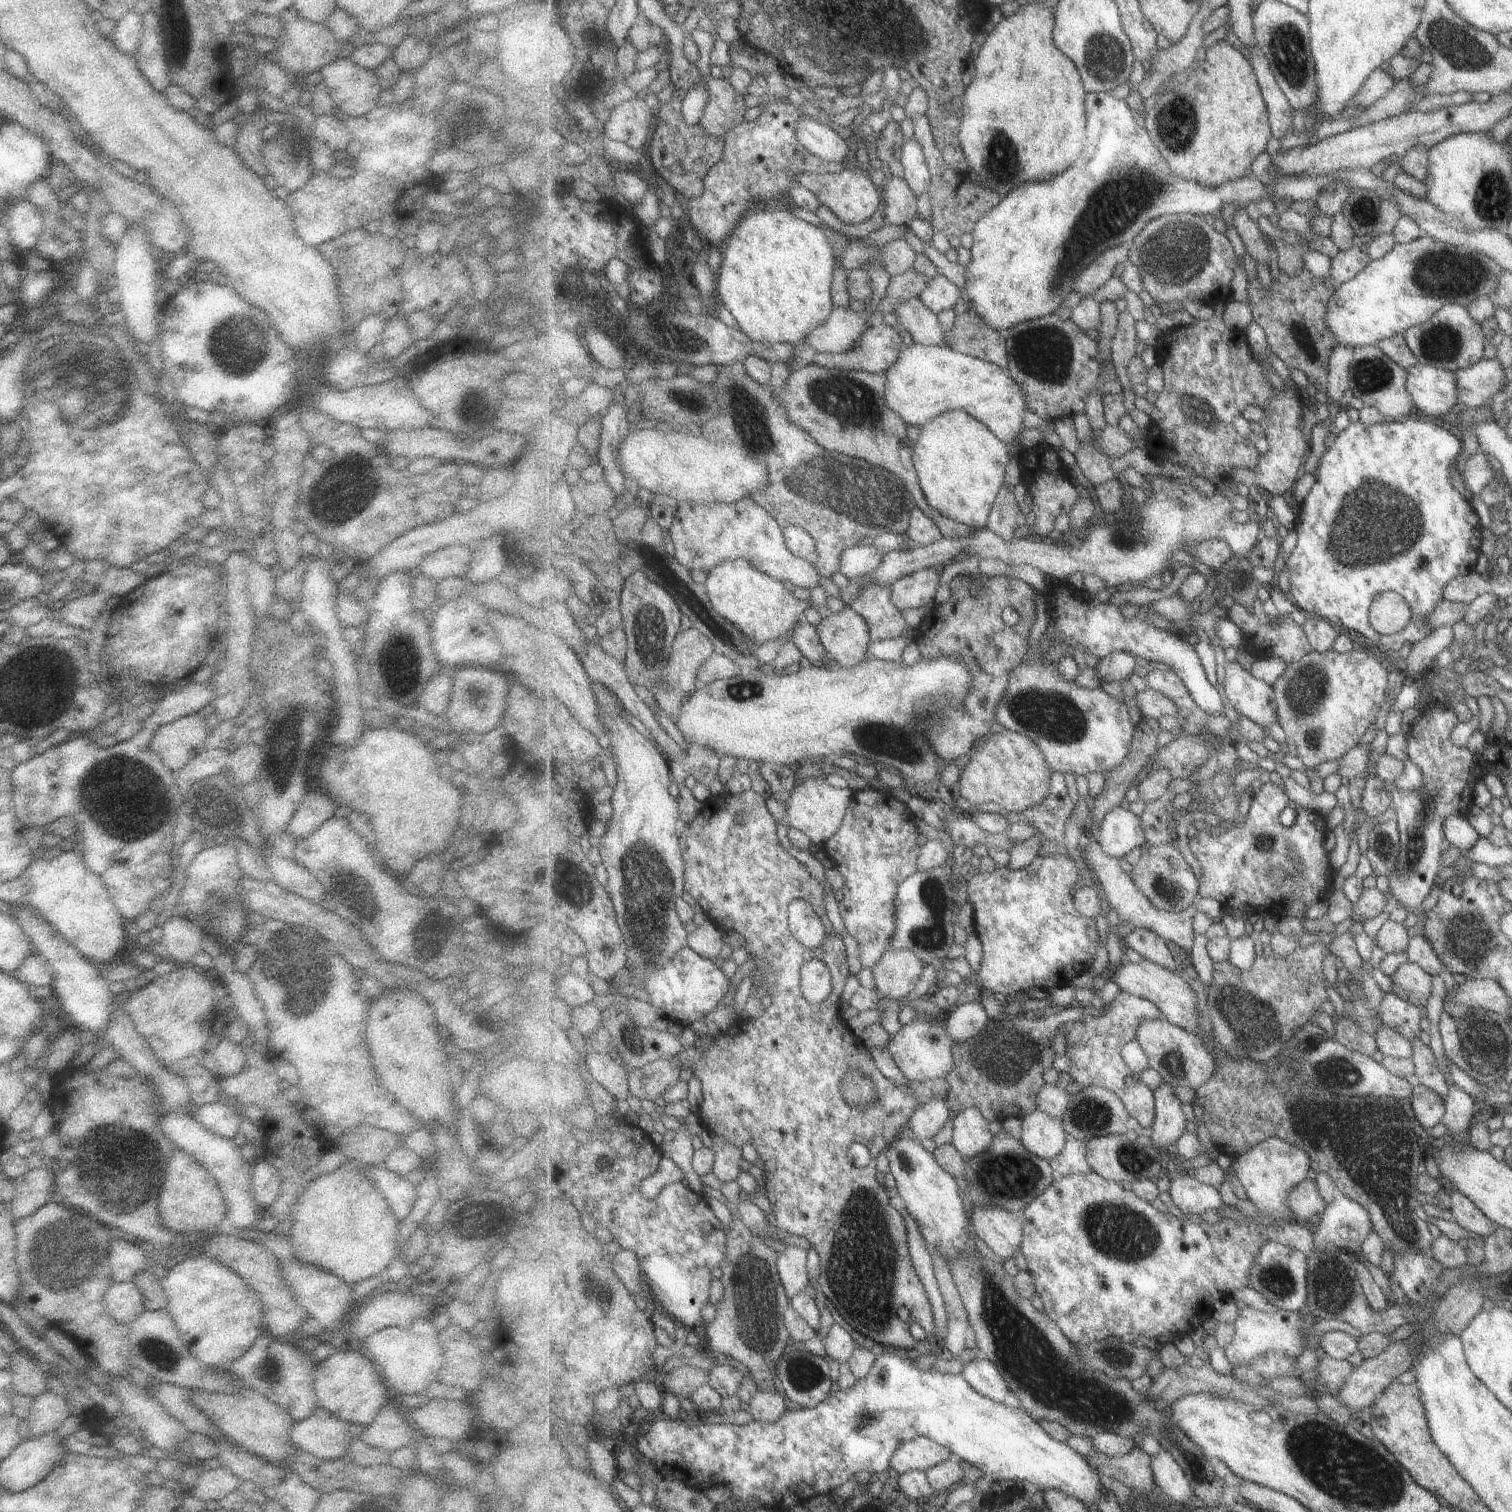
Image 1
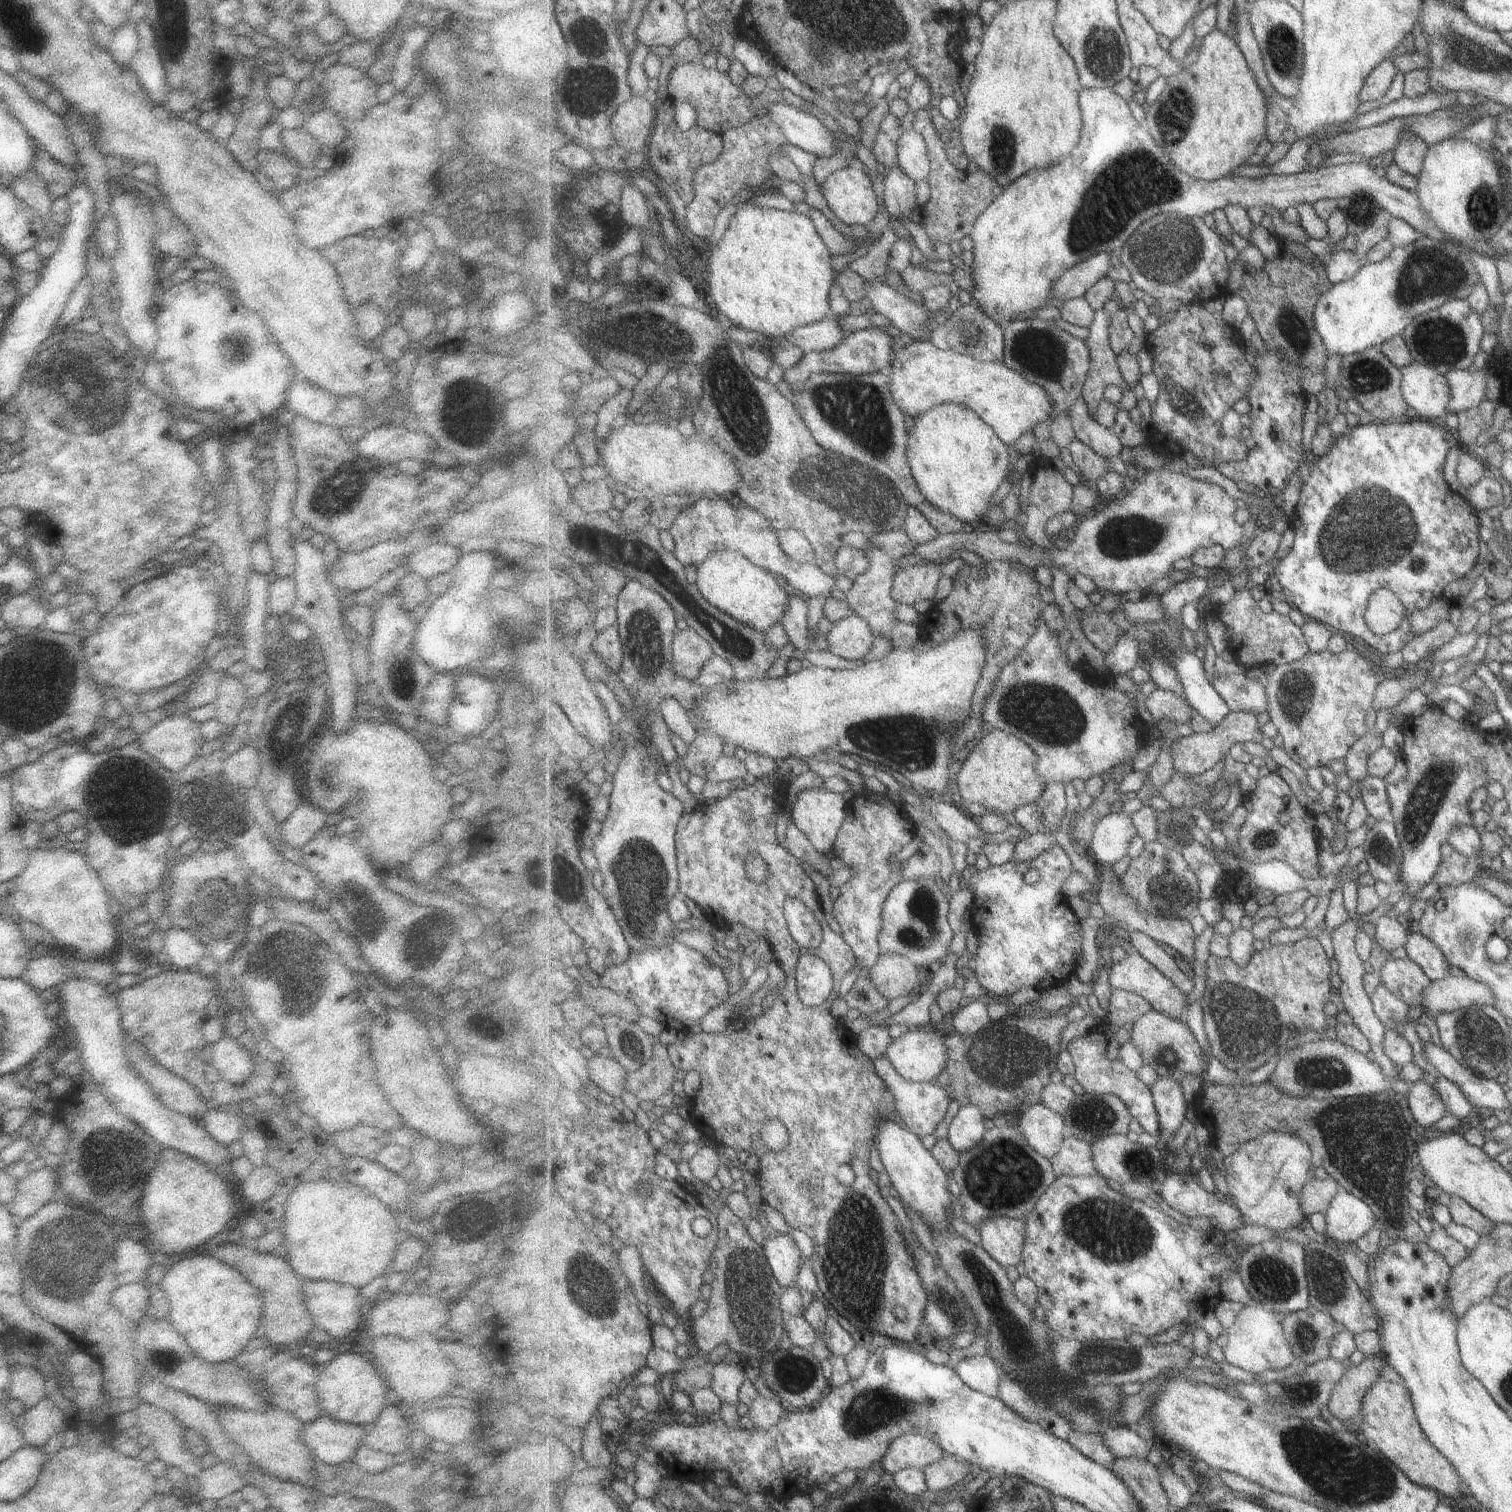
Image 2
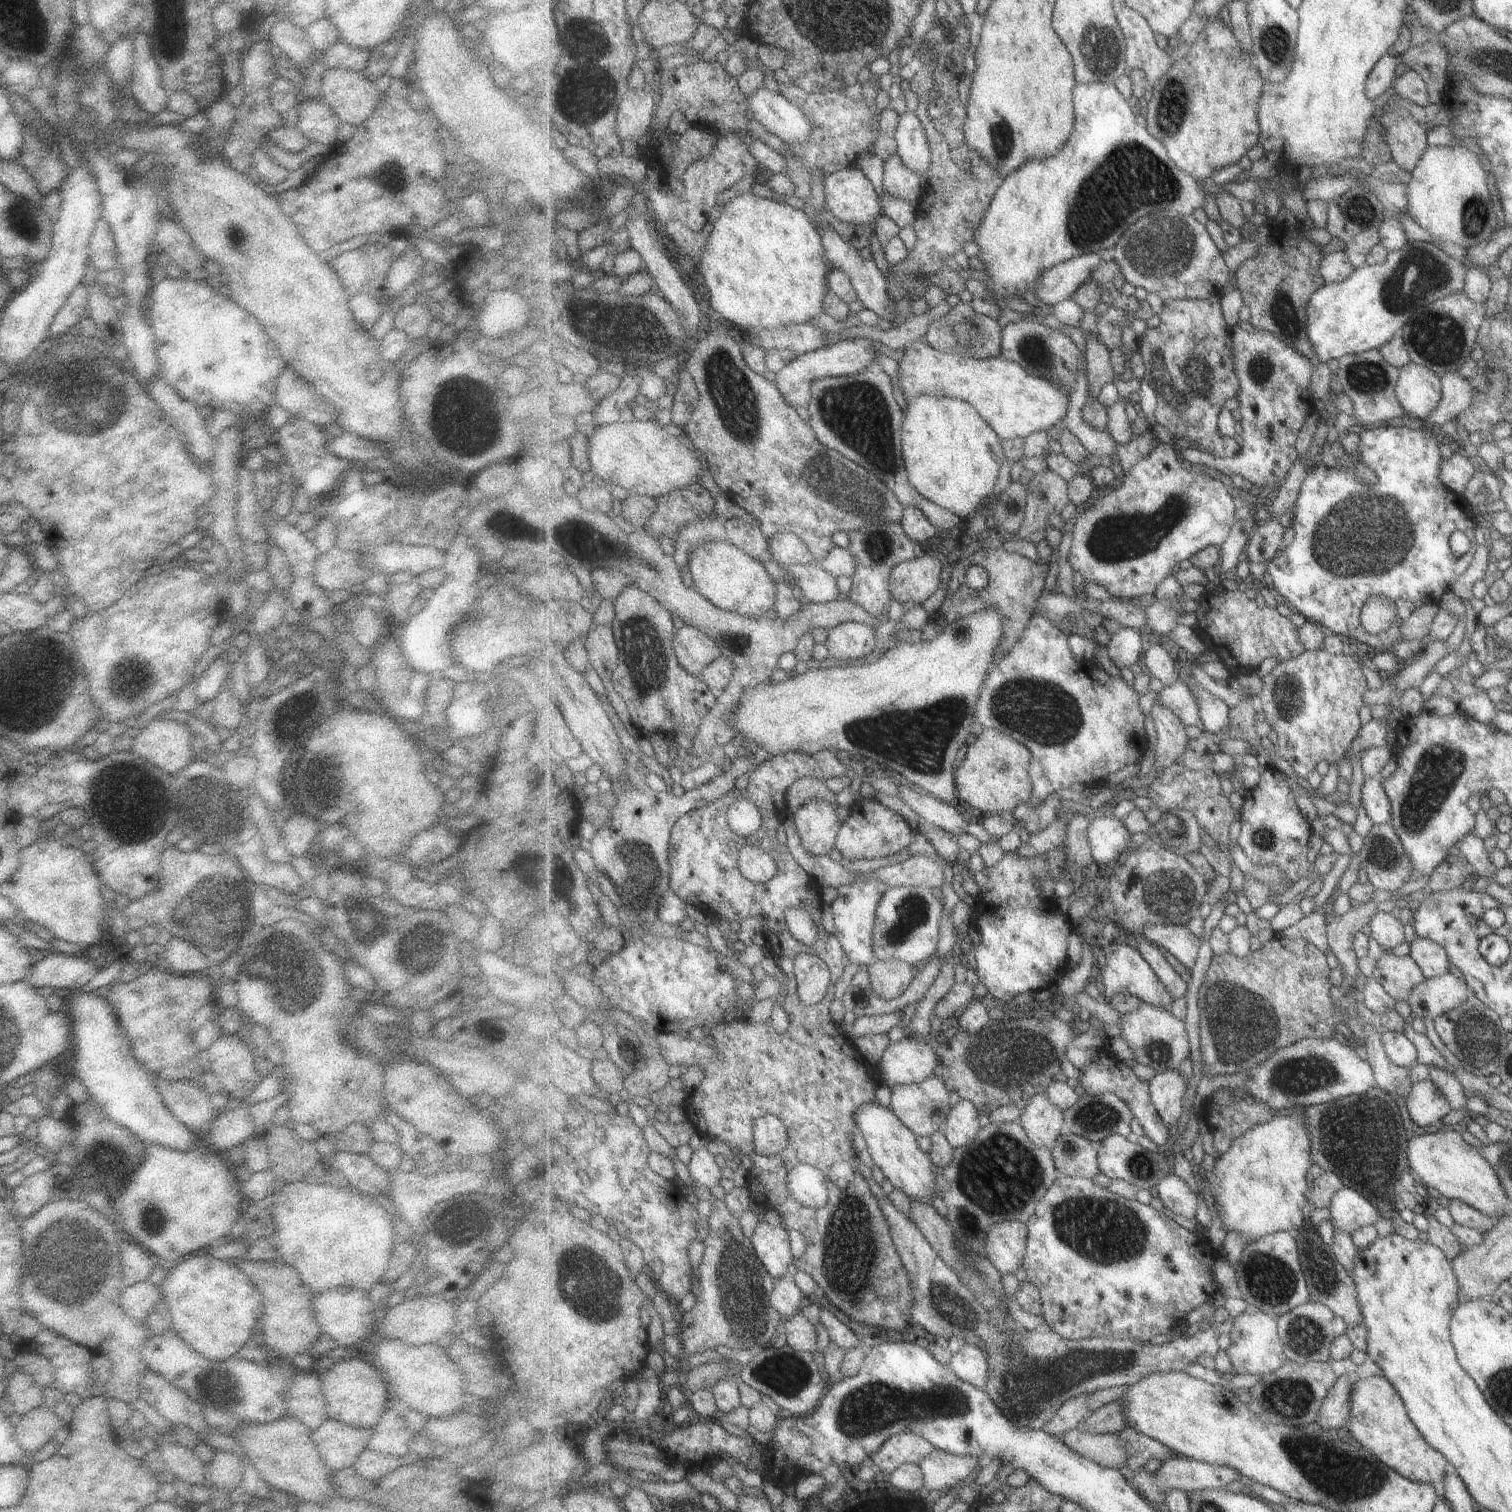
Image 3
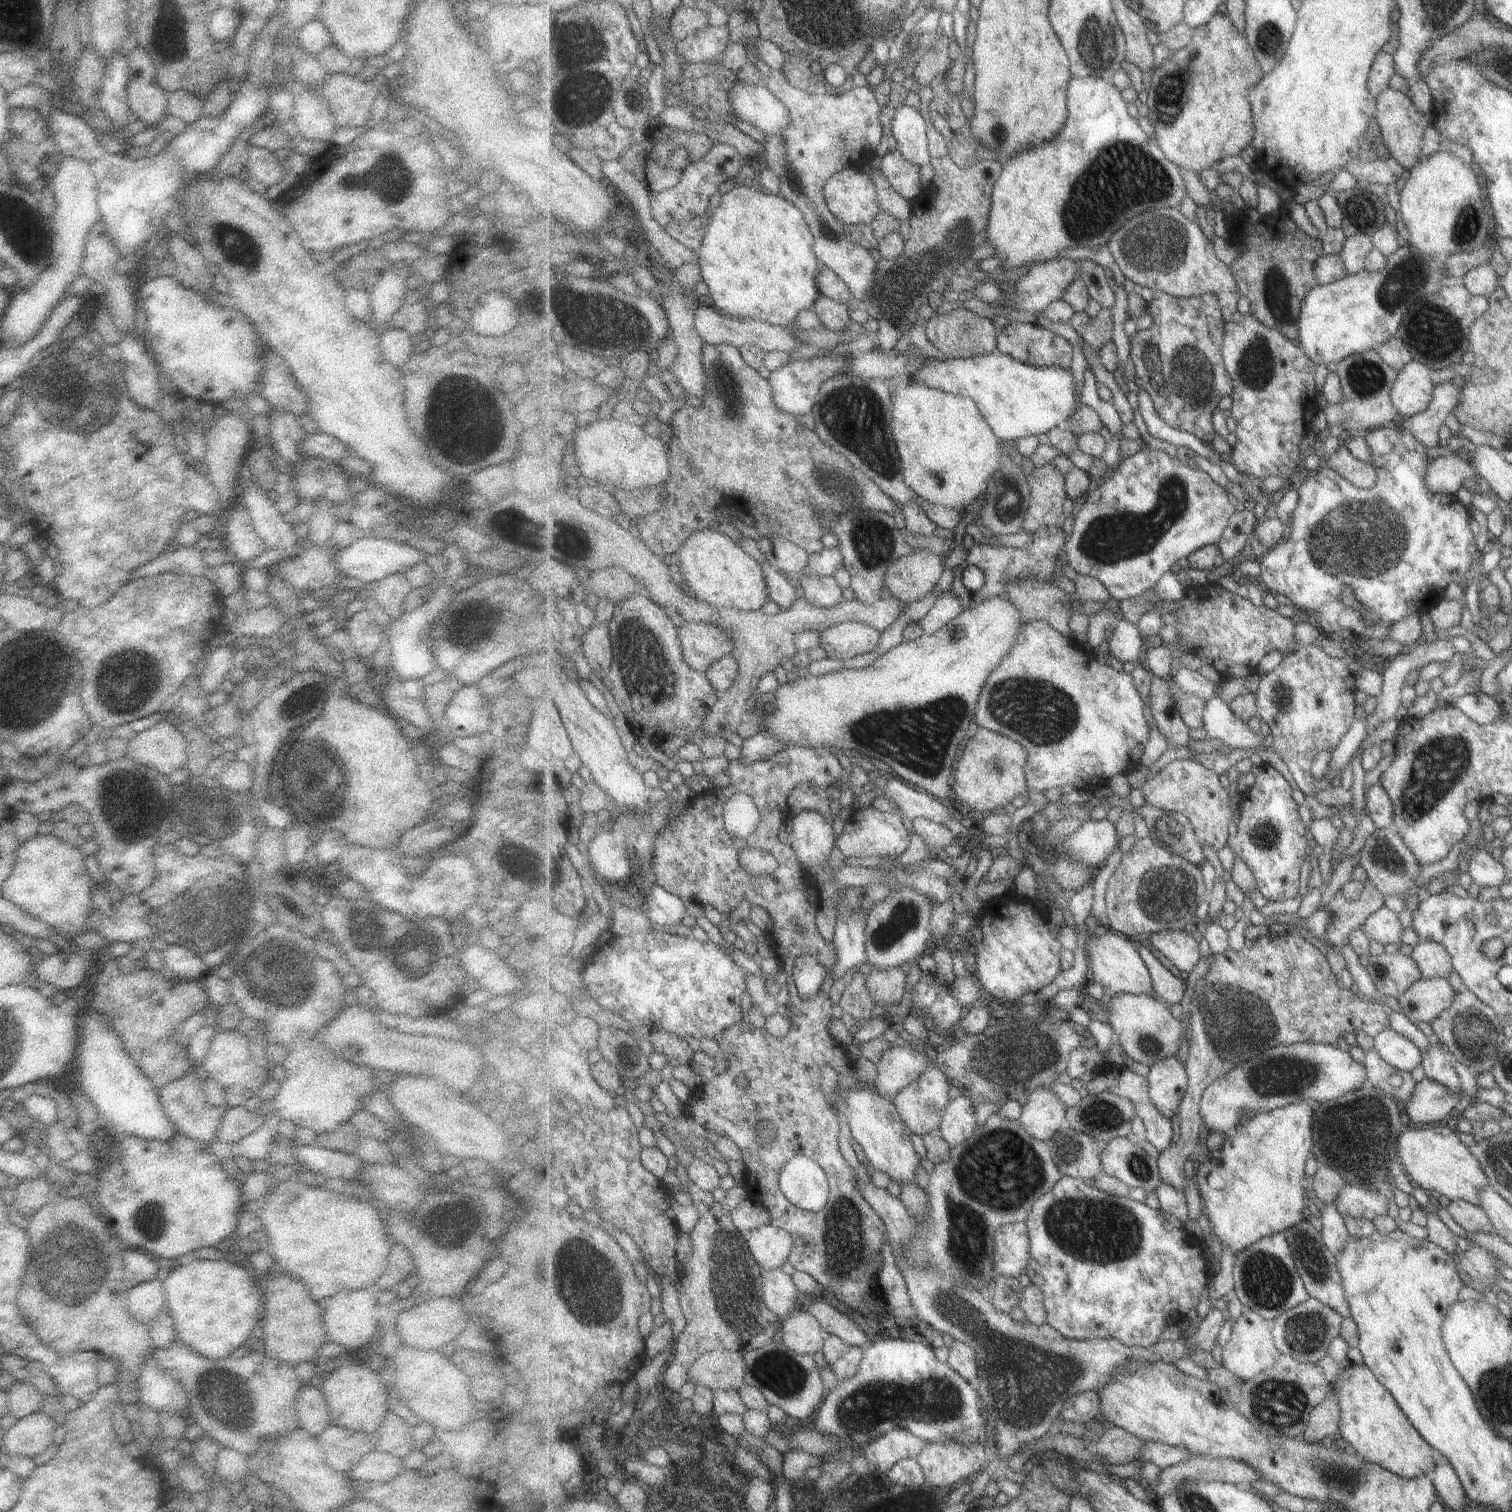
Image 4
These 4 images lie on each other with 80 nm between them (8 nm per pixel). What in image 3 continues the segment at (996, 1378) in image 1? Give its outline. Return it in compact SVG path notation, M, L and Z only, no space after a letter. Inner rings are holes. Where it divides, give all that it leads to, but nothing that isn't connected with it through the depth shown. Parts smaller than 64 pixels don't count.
M967 1344L953 1354L950 1367L961 1380L983 1389L990 1379L988 1354L975 1344Z

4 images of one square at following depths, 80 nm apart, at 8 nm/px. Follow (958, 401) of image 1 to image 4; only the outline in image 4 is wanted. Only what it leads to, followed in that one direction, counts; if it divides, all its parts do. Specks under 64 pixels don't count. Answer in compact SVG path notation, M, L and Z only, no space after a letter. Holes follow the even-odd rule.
M999 350L964 359L937 360L933 357L931 361L927 361L926 365L917 369L912 376L905 380L911 380L911 378L922 385L973 399L978 404L985 420L988 420L989 426L996 433L997 438L1003 441L1016 441L1031 435L1047 434L1052 428L1064 425L1081 405L1078 398L1079 386L1076 384L1075 374L1070 369L1025 364Z

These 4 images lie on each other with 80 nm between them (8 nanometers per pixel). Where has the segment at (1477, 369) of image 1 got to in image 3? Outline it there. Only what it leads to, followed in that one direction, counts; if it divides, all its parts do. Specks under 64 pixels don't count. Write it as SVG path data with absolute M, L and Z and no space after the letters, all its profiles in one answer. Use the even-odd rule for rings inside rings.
M1445 373L1442 376L1442 401L1439 406L1425 418L1425 423L1432 424L1432 431L1439 431L1447 420L1454 420L1456 414L1472 401L1474 388L1465 377L1457 373Z

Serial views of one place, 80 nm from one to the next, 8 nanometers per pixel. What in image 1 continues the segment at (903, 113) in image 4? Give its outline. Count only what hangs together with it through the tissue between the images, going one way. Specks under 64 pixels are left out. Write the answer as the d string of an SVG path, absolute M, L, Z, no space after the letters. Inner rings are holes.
M913 137L904 142L902 162L905 169L903 177L913 189L915 196L919 198L925 192L929 192L932 185L932 171L927 164L924 148Z

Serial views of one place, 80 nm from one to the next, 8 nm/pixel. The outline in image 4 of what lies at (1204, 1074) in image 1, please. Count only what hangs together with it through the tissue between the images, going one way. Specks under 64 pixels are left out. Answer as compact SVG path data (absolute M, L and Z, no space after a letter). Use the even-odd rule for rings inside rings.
M1131 993L1116 994L1108 1005L1103 1006L1108 1010L1109 1024L1113 1028L1114 1040L1116 1040L1125 1055L1133 1060L1148 1064L1152 1067L1159 1061L1165 1061L1169 1057L1177 1057L1176 1054L1181 1048L1181 1038L1183 1038L1183 1023L1171 1014L1169 1005L1159 998L1149 995L1136 995Z

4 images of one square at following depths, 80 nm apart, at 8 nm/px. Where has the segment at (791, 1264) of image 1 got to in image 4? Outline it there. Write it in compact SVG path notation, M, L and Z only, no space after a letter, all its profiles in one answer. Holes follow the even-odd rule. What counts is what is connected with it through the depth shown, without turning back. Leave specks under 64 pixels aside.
M773 1222L752 1230L746 1239L752 1255L763 1269L780 1269L793 1252L793 1235Z

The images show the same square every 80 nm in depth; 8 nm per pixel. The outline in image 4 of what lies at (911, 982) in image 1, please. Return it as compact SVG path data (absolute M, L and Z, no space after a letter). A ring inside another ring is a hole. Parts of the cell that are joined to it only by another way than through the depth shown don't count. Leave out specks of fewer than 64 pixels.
M907 967L867 970L867 988L873 1000L880 1005L899 1003L907 992Z

